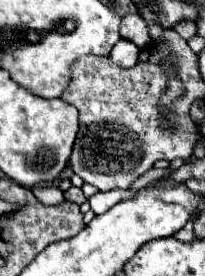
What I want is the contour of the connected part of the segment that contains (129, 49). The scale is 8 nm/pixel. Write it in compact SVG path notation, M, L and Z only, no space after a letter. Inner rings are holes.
M120 39L116 45L114 45L114 49L110 51L110 61L114 63L114 65L118 65L118 67L134 67L136 65L136 61L138 61L138 53L140 53L140 49L132 43L132 41L128 41L128 39Z

